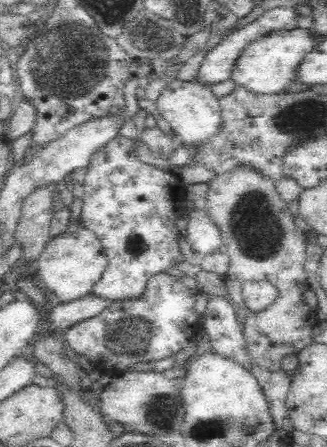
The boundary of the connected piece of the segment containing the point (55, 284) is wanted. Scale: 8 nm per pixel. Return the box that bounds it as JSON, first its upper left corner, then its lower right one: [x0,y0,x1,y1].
[38,221,107,301]

